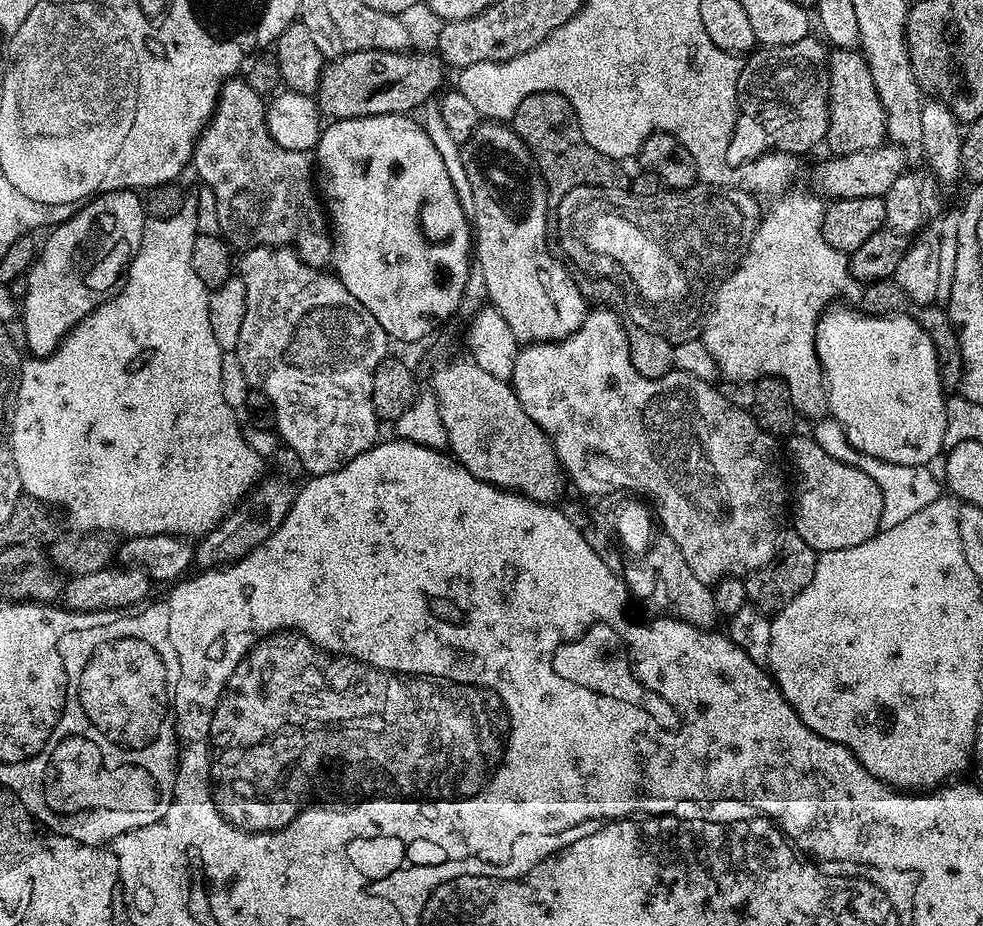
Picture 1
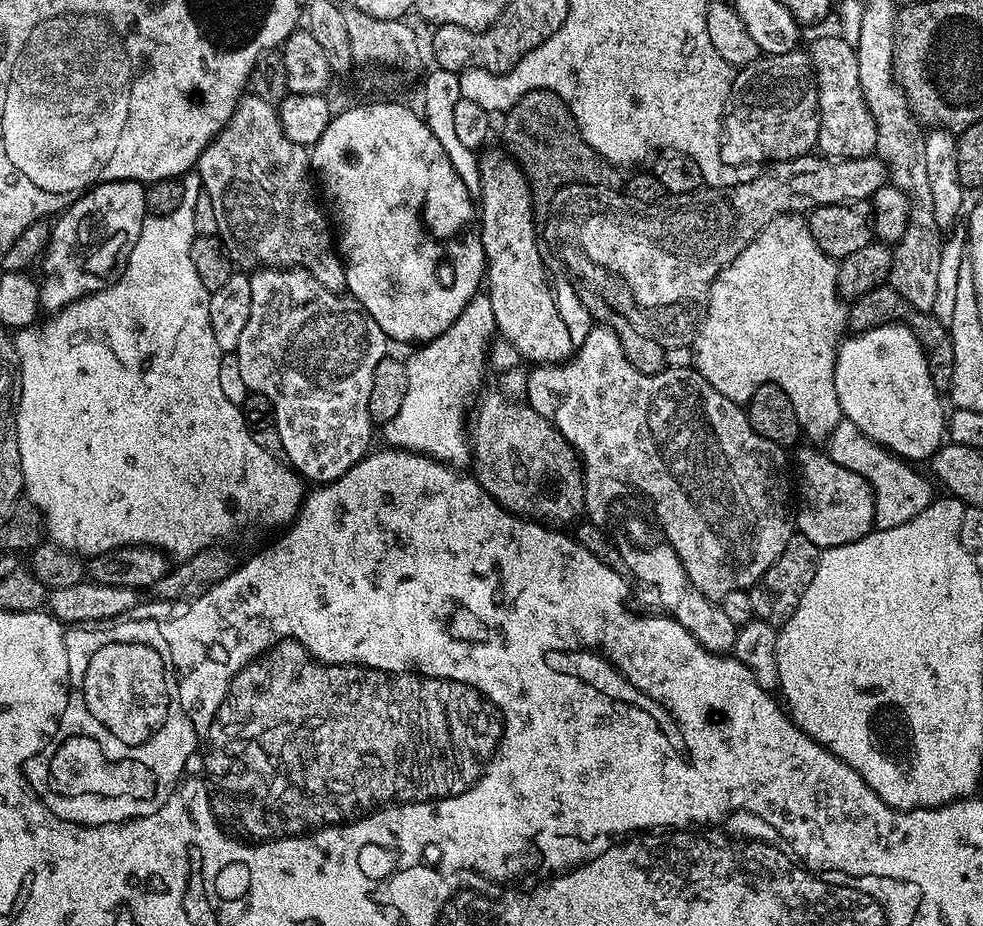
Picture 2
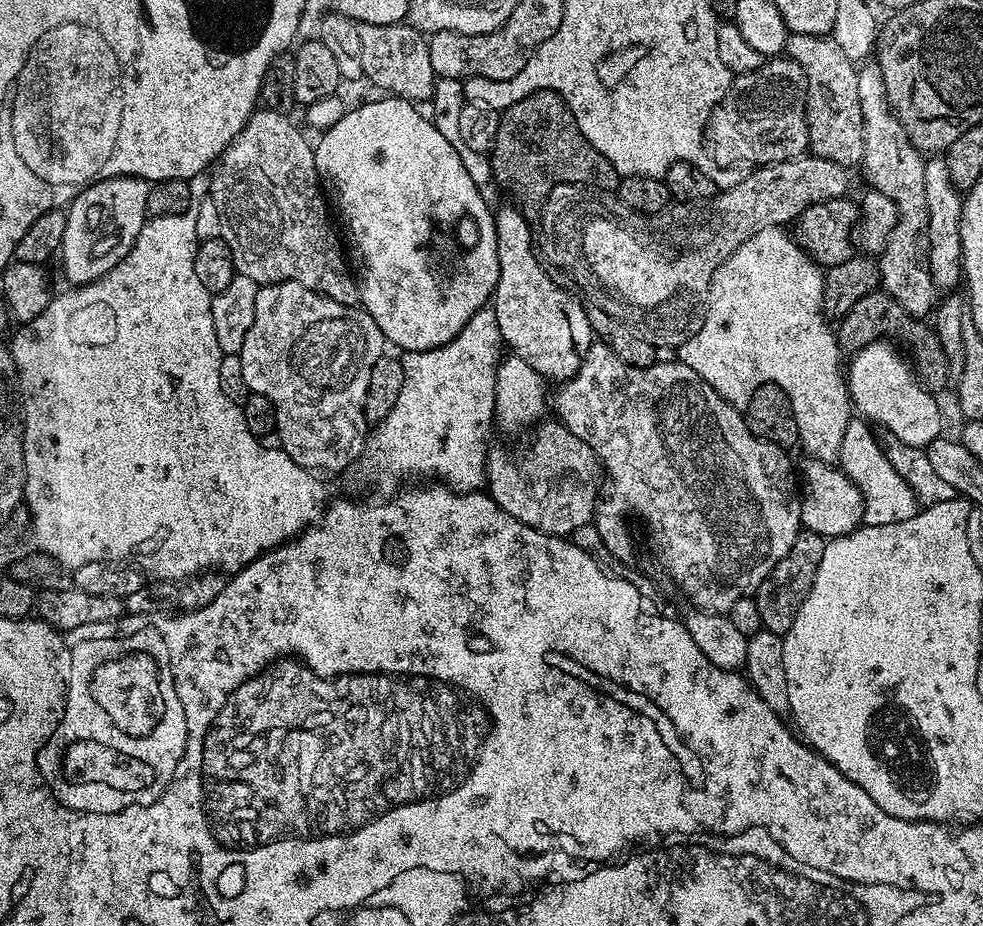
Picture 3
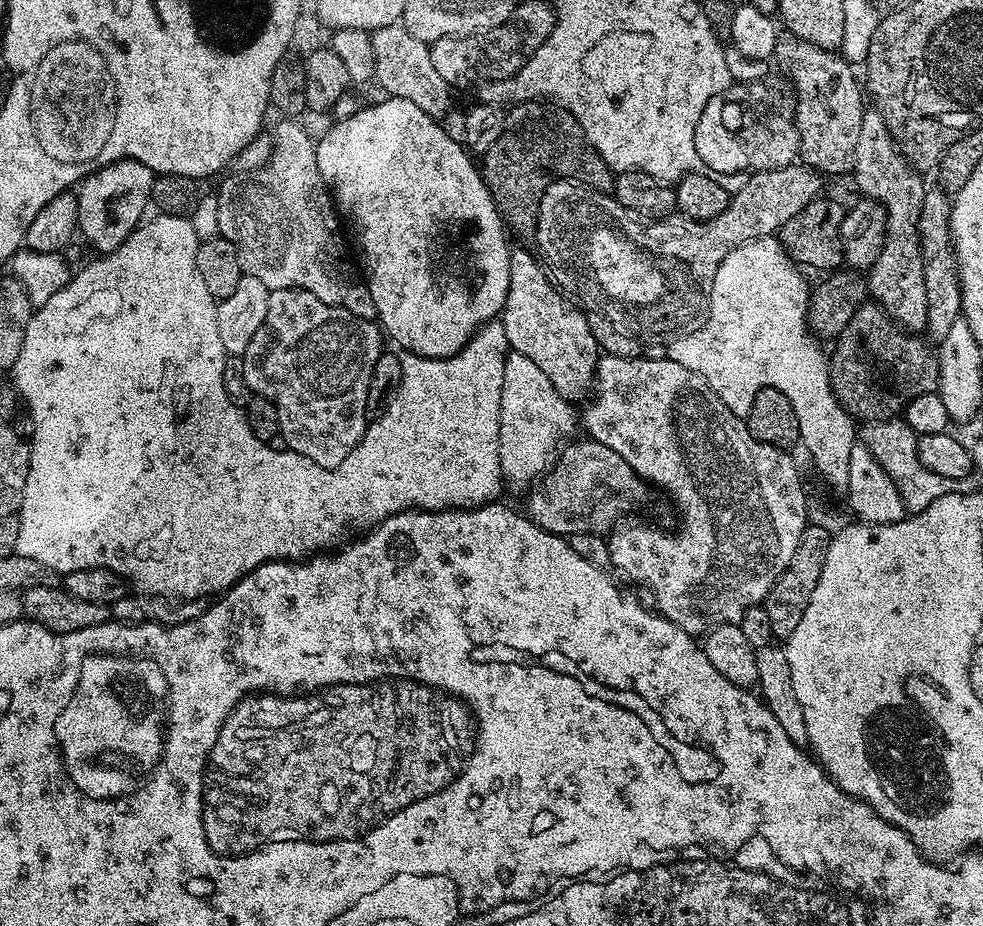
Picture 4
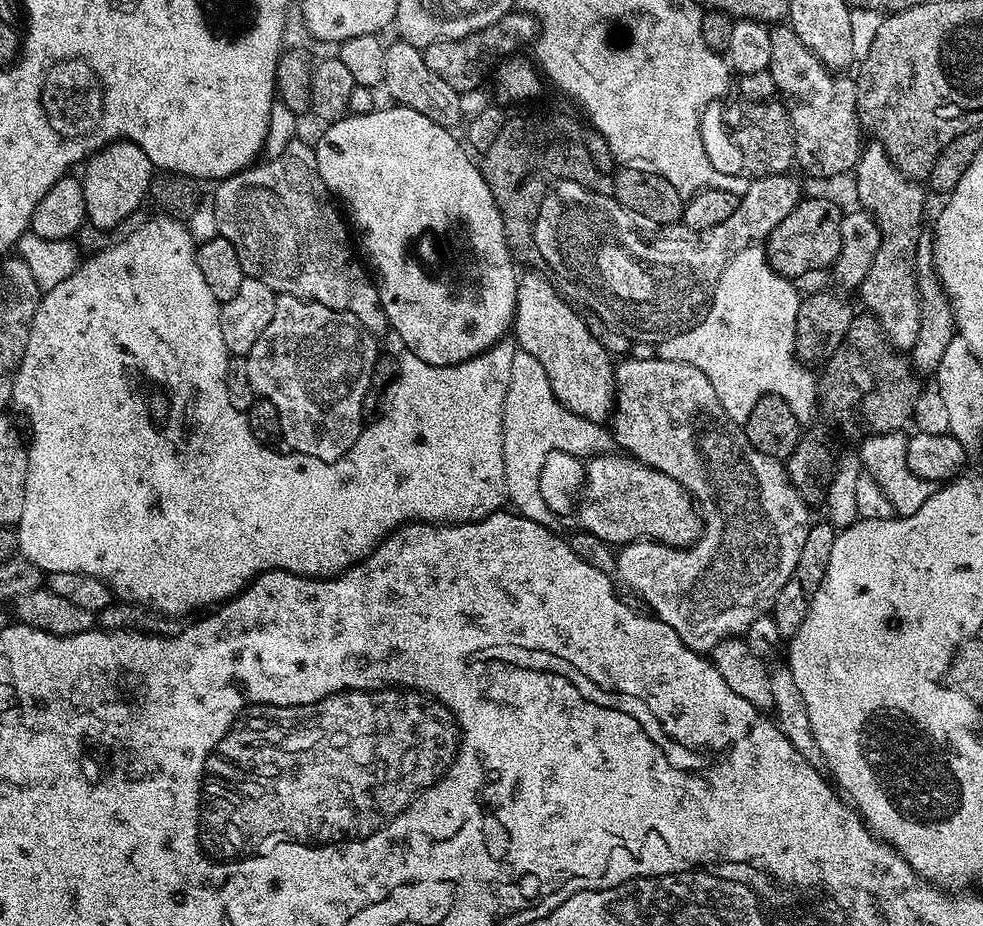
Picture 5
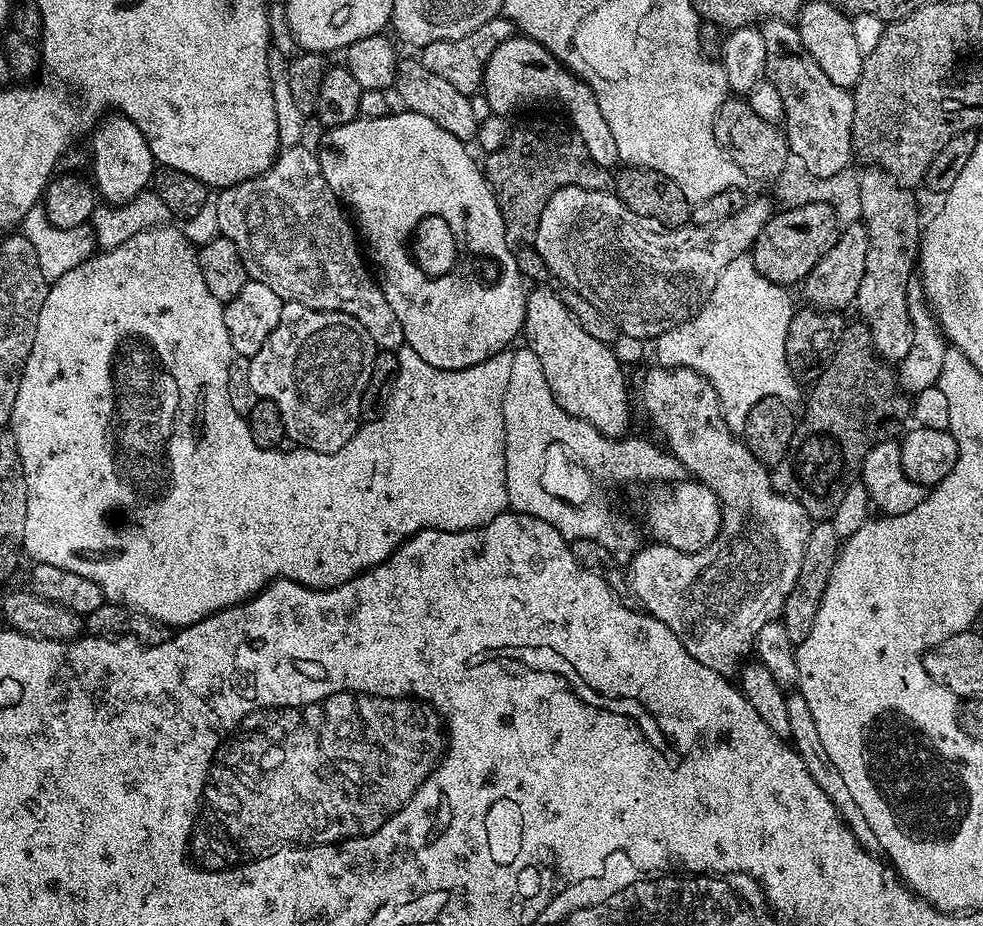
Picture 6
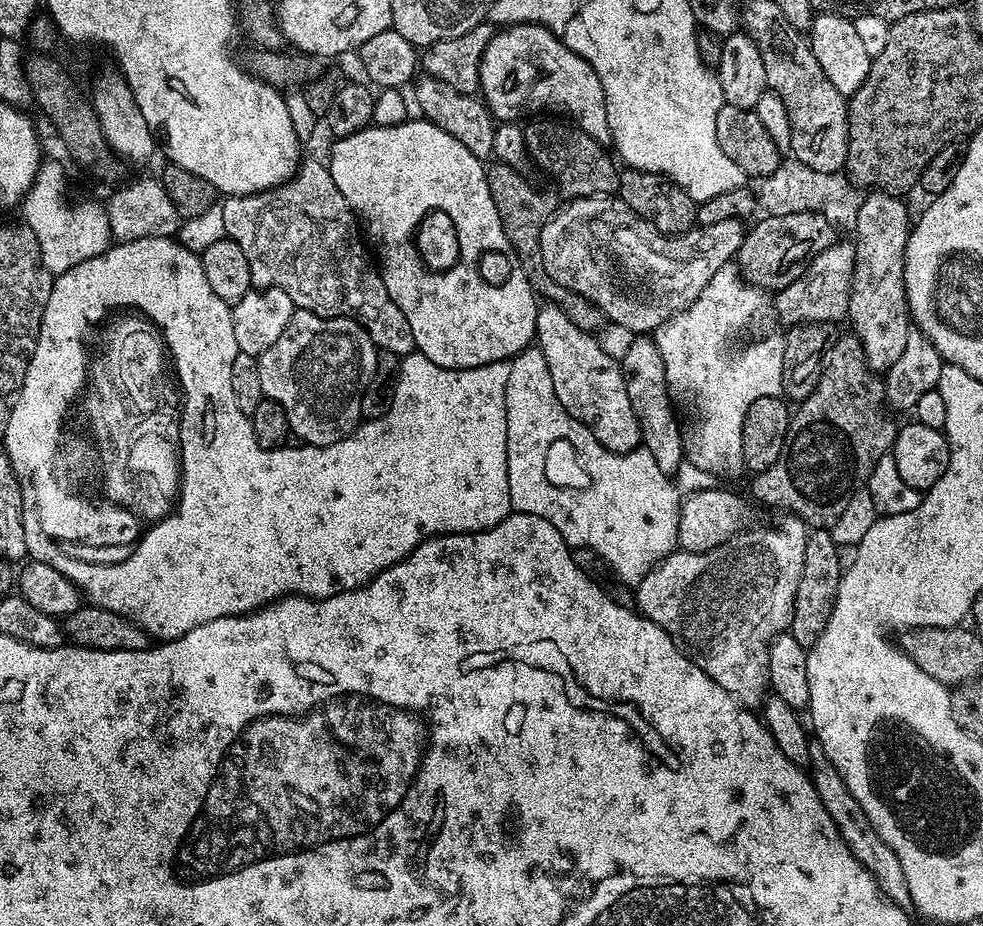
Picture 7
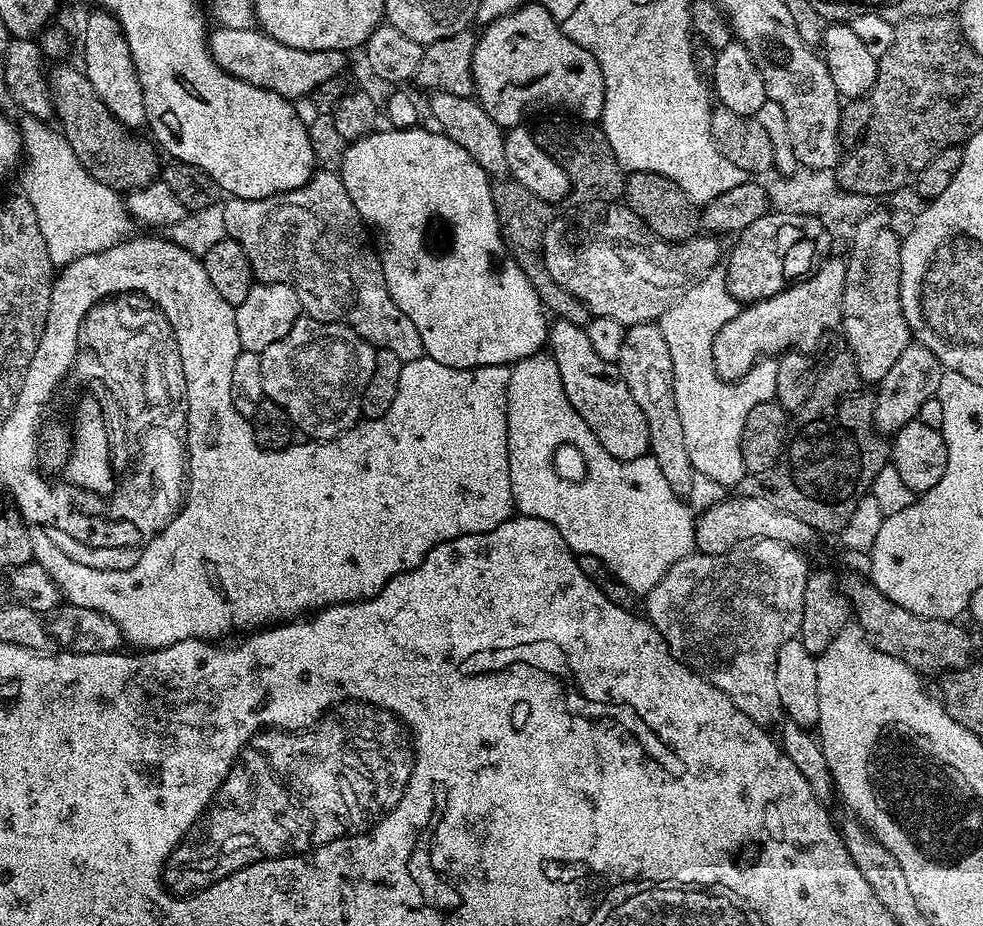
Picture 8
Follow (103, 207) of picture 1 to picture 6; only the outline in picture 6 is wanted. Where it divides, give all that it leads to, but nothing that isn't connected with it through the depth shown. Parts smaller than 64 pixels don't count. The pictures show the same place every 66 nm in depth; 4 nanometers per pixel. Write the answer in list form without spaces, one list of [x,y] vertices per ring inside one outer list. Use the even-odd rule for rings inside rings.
[[[108,114],[91,133],[92,176],[95,191],[105,205],[125,204],[134,199],[139,192],[145,191],[152,183],[152,173],[157,167],[156,157],[150,154],[146,138],[122,114]]]

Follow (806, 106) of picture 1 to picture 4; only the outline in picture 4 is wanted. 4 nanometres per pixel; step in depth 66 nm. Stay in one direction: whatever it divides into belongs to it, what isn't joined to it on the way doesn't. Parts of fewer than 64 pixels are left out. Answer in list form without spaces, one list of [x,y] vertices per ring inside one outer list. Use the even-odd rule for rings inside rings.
[[[769,74],[762,80],[725,88],[706,102],[694,130],[694,146],[701,165],[712,174],[751,174],[797,163],[800,139],[792,81],[780,74]]]

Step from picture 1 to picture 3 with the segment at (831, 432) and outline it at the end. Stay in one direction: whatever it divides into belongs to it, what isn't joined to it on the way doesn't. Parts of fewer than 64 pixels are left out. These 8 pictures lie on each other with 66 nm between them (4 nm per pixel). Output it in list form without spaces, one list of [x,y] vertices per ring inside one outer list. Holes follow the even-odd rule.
[[[852,417],[844,432],[837,463],[863,497],[863,523],[870,526],[894,525],[895,522],[904,522],[916,516],[920,505],[910,485],[890,464],[883,445],[878,438],[876,440],[871,430],[866,420]]]

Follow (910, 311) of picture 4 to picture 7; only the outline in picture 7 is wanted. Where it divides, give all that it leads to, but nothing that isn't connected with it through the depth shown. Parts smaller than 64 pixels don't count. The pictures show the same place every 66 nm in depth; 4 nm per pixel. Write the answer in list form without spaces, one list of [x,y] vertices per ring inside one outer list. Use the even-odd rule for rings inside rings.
[[[869,191],[860,201],[854,229],[856,258],[846,320],[852,323],[851,331],[862,342],[869,368],[877,374],[887,373],[888,368],[898,362],[910,331],[904,285],[910,216],[908,220],[908,208],[900,200],[903,199],[891,192]]]

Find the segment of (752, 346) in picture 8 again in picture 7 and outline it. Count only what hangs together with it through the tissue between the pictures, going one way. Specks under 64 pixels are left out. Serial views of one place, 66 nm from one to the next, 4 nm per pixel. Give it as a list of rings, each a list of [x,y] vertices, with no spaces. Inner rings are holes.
[[[837,239],[822,254],[808,261],[808,268],[790,286],[779,289],[776,296],[776,312],[784,320],[798,324],[827,324],[832,320],[843,321],[848,314],[850,290],[854,278],[856,245],[851,239]]]

